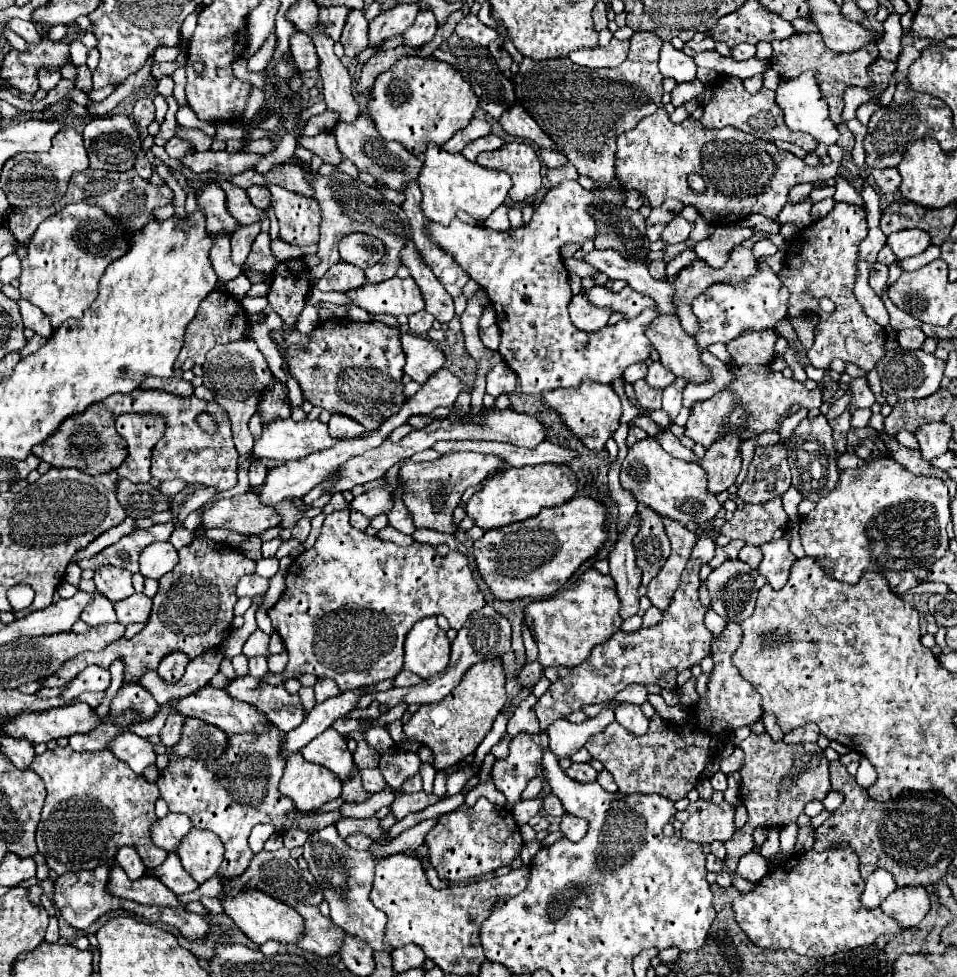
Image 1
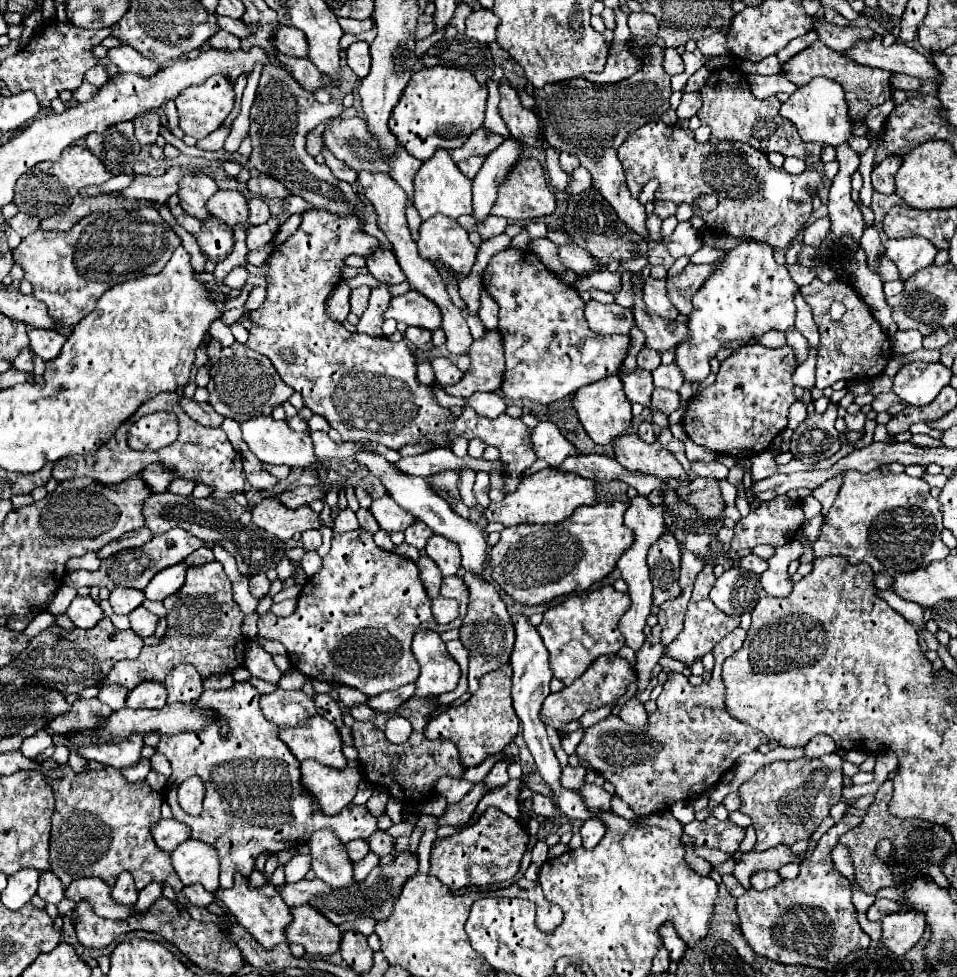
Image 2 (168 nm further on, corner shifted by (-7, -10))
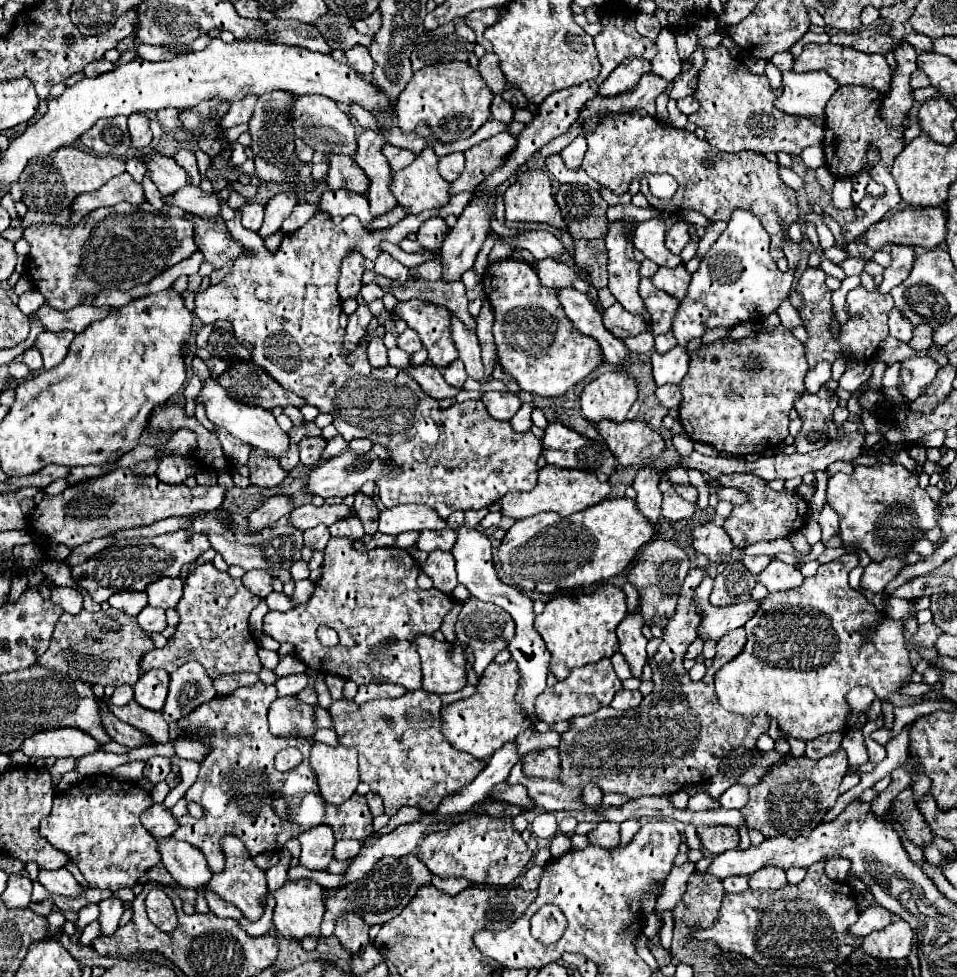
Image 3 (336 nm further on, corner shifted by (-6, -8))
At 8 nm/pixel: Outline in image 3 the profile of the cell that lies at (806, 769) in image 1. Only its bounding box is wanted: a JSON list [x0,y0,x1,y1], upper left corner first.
[744,749,848,837]

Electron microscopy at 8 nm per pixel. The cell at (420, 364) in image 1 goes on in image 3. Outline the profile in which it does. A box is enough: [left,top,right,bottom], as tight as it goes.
[444,359,466,387]

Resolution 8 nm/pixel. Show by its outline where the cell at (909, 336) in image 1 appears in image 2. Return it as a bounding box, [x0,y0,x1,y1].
[891,329,923,355]

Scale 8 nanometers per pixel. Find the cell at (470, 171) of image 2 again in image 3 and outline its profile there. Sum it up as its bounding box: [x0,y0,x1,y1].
[440,153,464,181]

